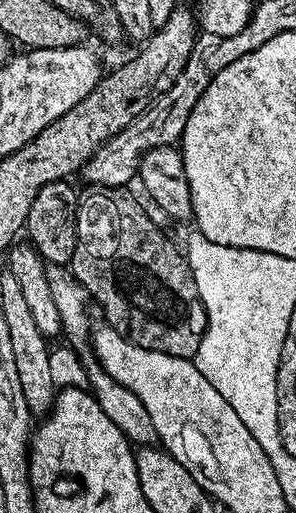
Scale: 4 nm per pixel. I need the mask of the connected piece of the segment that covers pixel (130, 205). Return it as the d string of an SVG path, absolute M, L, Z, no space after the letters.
M86 185L79 194L77 204L77 243L75 244L75 252L71 263L71 273L73 278L83 284L83 288L87 288L90 299L94 303L101 305L101 310L105 313L104 321L112 326L114 330L118 330L124 338L139 344L139 348L147 348L151 352L167 352L167 356L179 356L180 358L196 359L197 349L205 335L205 309L203 308L203 300L199 296L199 288L195 288L195 276L189 267L189 259L185 257L182 247L176 246L155 223L149 219L149 214L132 198L128 193L128 189L119 186L90 186Z

